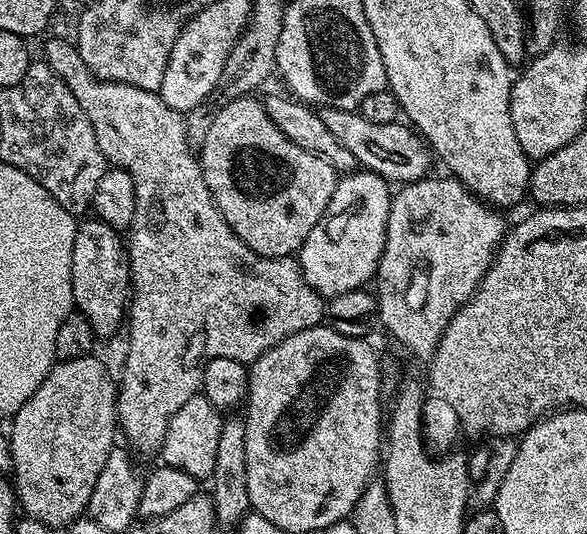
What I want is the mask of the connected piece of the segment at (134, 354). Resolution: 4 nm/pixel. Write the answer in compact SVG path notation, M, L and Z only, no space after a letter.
M50 39L46 43L46 55L44 61L57 73L68 85L70 92L76 101L80 101L80 109L88 117L92 125L92 133L96 133L96 145L100 145L102 155L107 164L120 167L132 177L132 185L136 189L136 217L132 221L128 232L128 254L130 256L130 281L132 284L132 298L128 304L128 331L130 327L130 344L126 347L126 364L122 367L122 383L116 387L116 402L118 404L117 422L120 431L126 434L126 439L142 455L150 455L161 452L162 442L168 433L168 425L171 417L193 395L199 394L202 389L202 369L206 362L216 357L228 357L241 363L250 365L260 358L268 349L275 347L277 343L283 343L288 337L292 337L298 331L307 331L309 327L319 326L327 314L328 307L323 296L319 295L310 282L302 276L302 268L299 260L294 257L269 259L266 255L257 255L251 247L230 228L228 221L220 213L216 205L213 193L206 184L206 178L202 172L202 165L195 148L186 136L186 120L179 112L162 100L161 94L153 91L145 91L132 85L123 83L104 83L92 74L82 63L82 58L77 46L73 42L65 43L62 39Z

